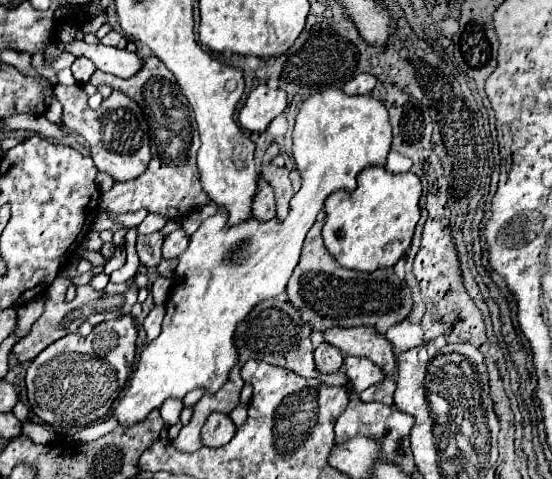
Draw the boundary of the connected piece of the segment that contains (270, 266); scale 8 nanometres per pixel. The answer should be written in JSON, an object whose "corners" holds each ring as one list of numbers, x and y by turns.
{"corners":[[327,88,327,90,323,90,323,92,317,92,317,94,309,96,309,98,303,102,303,106,301,106,301,110,299,110,299,114,297,114,297,118,295,118,295,128,293,128,293,158,295,158,295,168,299,170,299,174,301,174,301,178,303,178,303,184,301,184,301,190,299,190,299,192,293,196,293,200,291,200,289,216,287,216,283,222,279,222,277,218,267,220,267,222,261,222,261,220,257,220,257,218,247,218,247,220,243,220,241,224,229,228,229,226,227,226,227,210,219,210,215,216,207,218,207,220,199,226,199,230,189,238,189,248,185,250,185,254,179,256,179,264,177,264,177,268,175,268,171,300,167,300,167,306,165,306,167,312,165,312,165,320,163,320,163,330,161,330,161,334,159,334,153,342,149,342,149,346,141,352,139,364,137,364,133,376,131,376,129,388,127,388,123,400,121,400,121,402,117,404,117,408,115,408,115,416,117,416,117,420,119,420,123,426,131,426,131,424,143,420,153,408,159,408,167,398,179,398,179,400,181,400,181,398,185,398,187,392,197,390,197,388,203,388,207,394,215,394,215,392,227,382,229,370,239,362,237,346,235,346,235,342,233,342,233,334,235,334,237,326,247,318,247,312,251,312,259,302,263,302,263,300,267,300,267,298,275,298,275,296,279,296,281,292,285,292,287,280,289,280,293,268,295,268,297,262,299,262,299,254,301,254,301,246,303,246,305,234,307,234,307,230,313,226,313,222,315,222,319,210,323,208,325,198,327,198,329,194,333,194,335,190,353,192,353,190,355,190,355,178,357,178,357,174,359,174,361,170,365,170,365,168,369,168,369,166,385,166,385,158,387,158,389,146,391,146,391,124,389,124,389,116,387,116,385,106,383,106,379,100,375,100,375,98,371,98,371,96,347,96,345,92,341,92,341,90,337,90,337,88]]}

